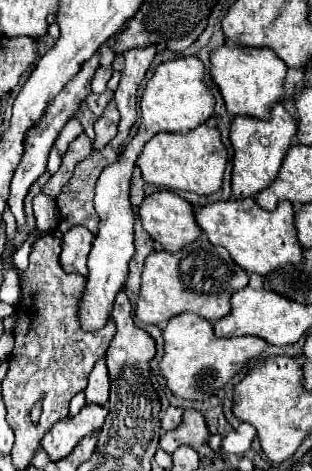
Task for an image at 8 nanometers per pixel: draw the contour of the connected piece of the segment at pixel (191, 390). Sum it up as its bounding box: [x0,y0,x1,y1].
[160,314,268,402]

